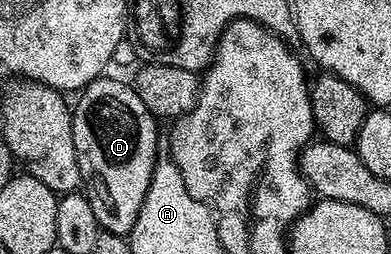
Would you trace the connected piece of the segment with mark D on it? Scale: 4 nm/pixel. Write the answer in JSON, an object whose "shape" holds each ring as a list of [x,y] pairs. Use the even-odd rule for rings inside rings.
{"shape":[[[99,76],[80,90],[78,97],[81,98],[71,109],[73,138],[83,189],[95,211],[95,219],[104,232],[125,237],[139,219],[147,187],[151,187],[153,169],[159,160],[159,121],[147,111],[132,84],[124,85],[109,76]]]}

